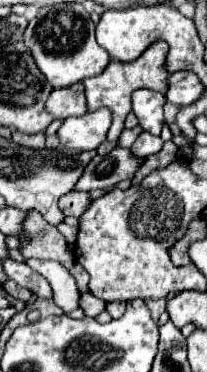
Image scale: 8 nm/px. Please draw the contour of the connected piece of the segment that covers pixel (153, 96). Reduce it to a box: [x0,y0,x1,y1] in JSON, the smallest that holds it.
[132,88,166,136]

